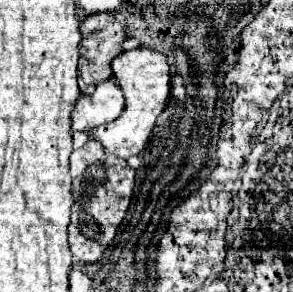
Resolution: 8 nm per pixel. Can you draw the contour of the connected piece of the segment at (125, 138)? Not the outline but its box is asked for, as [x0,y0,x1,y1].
[89,50,169,160]

